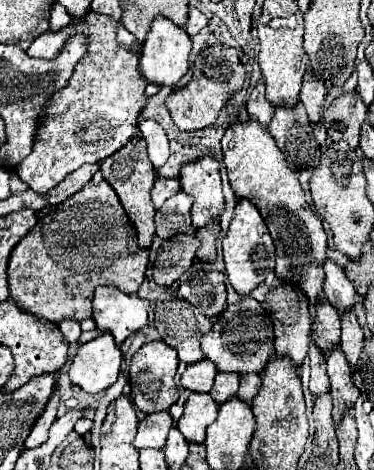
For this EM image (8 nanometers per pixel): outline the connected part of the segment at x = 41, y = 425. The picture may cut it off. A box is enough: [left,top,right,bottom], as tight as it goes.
[25,384,61,450]

